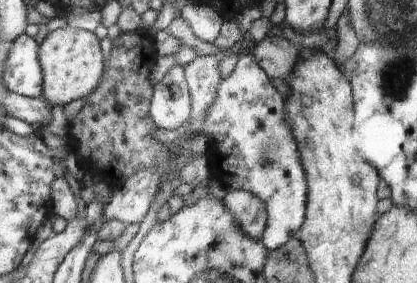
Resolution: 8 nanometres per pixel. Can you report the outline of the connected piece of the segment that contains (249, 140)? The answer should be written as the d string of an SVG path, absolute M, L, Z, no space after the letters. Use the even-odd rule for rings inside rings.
M252 54L240 56L236 68L218 87L216 100L207 110L201 133L208 136L205 155L209 168L209 180L218 181L230 190L247 190L267 205L267 229L260 239L268 251L297 238L307 210L308 184L300 159L299 145L287 120L287 100L275 89L271 77L256 62Z

